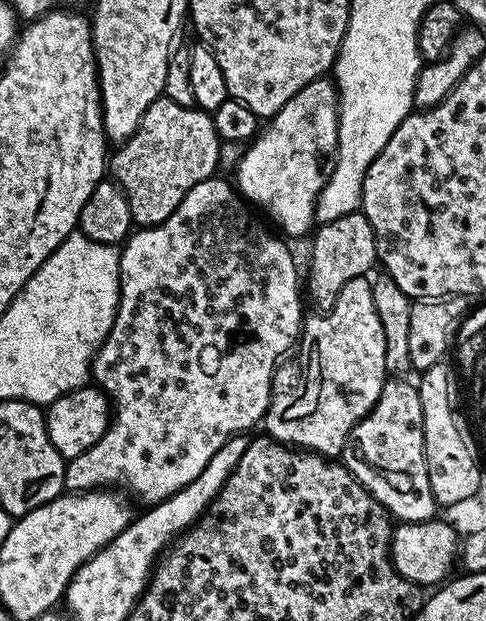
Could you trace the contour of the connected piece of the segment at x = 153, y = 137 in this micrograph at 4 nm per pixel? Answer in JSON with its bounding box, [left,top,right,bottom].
[109,96,220,228]

